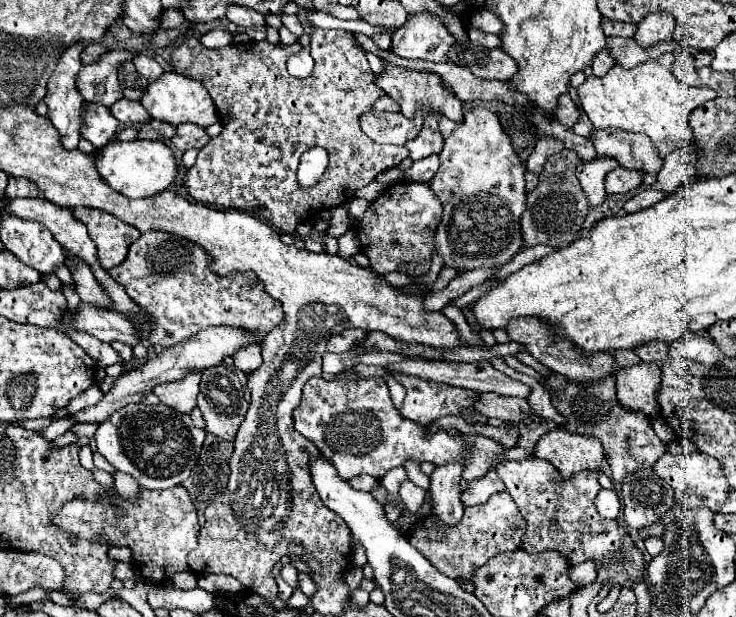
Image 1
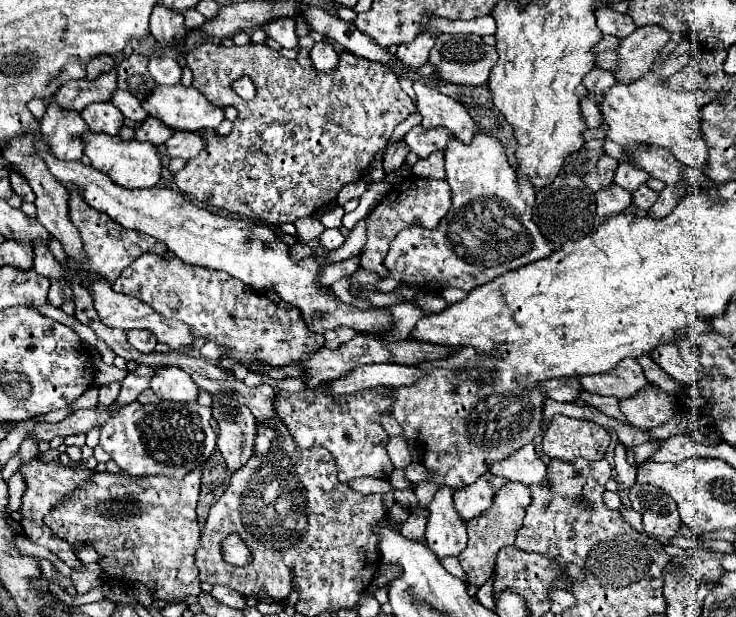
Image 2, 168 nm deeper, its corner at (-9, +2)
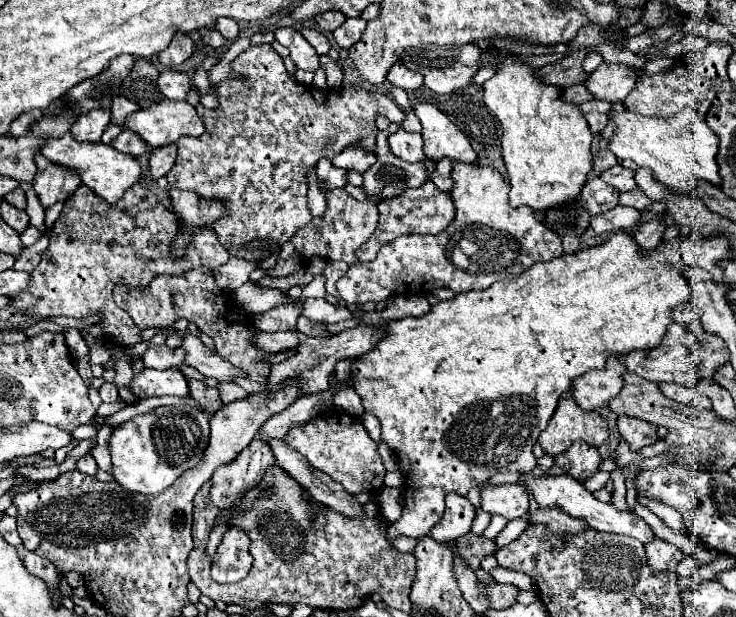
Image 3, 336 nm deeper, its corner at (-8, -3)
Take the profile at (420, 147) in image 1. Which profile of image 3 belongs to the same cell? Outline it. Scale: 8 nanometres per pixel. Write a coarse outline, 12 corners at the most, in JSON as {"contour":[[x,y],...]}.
{"contour":[[395,131],[391,151],[409,163],[425,161],[419,133]]}

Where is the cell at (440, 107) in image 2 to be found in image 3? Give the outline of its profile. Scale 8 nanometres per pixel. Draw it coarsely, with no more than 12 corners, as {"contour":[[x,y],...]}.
{"contour":[[433,103],[415,105],[431,161],[475,163],[463,131]]}

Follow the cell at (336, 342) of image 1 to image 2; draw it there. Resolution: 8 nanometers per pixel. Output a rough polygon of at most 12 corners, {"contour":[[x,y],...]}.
{"contour":[[350,328],[326,330],[326,348],[336,348],[356,336]]}

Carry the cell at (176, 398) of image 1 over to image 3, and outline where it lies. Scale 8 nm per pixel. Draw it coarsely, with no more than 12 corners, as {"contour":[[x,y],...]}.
{"contour":[[143,369],[129,389],[137,399],[187,397],[179,369]]}

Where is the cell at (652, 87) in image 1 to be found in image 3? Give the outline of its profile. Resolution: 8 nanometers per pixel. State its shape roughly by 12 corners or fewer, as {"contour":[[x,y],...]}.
{"contour":[[711,103],[673,117],[609,111],[609,149],[689,193],[719,185]]}

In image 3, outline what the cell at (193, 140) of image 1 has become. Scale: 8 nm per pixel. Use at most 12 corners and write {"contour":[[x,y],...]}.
{"contour":[[177,145],[155,147],[149,167],[153,179],[167,175],[177,159]]}

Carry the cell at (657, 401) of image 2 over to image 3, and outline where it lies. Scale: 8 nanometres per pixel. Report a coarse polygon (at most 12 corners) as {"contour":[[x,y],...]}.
{"contour":[[619,417],[621,437],[633,451],[657,441],[657,425]]}

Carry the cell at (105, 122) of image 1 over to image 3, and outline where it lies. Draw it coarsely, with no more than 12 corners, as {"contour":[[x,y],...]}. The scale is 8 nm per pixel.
{"contour":[[91,109],[71,127],[77,141],[99,143],[109,109]]}

